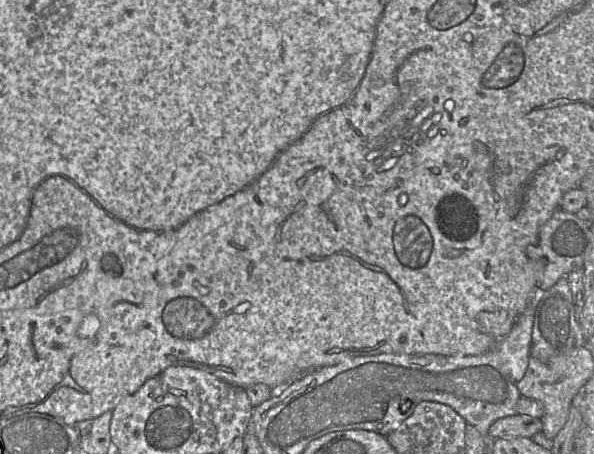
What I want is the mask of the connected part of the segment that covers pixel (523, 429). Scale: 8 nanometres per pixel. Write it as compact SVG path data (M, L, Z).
M511 415L496 420L489 428L493 438L531 438L542 431L542 422L539 418L528 415Z

